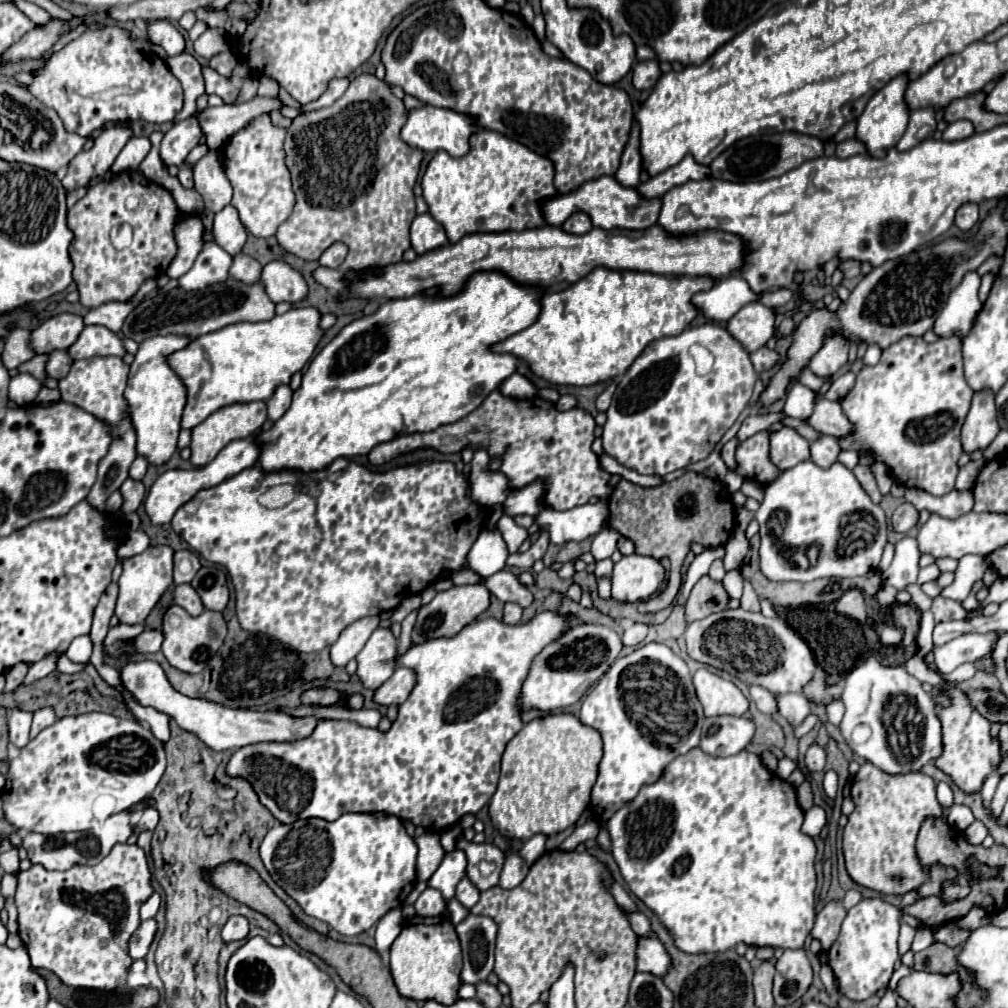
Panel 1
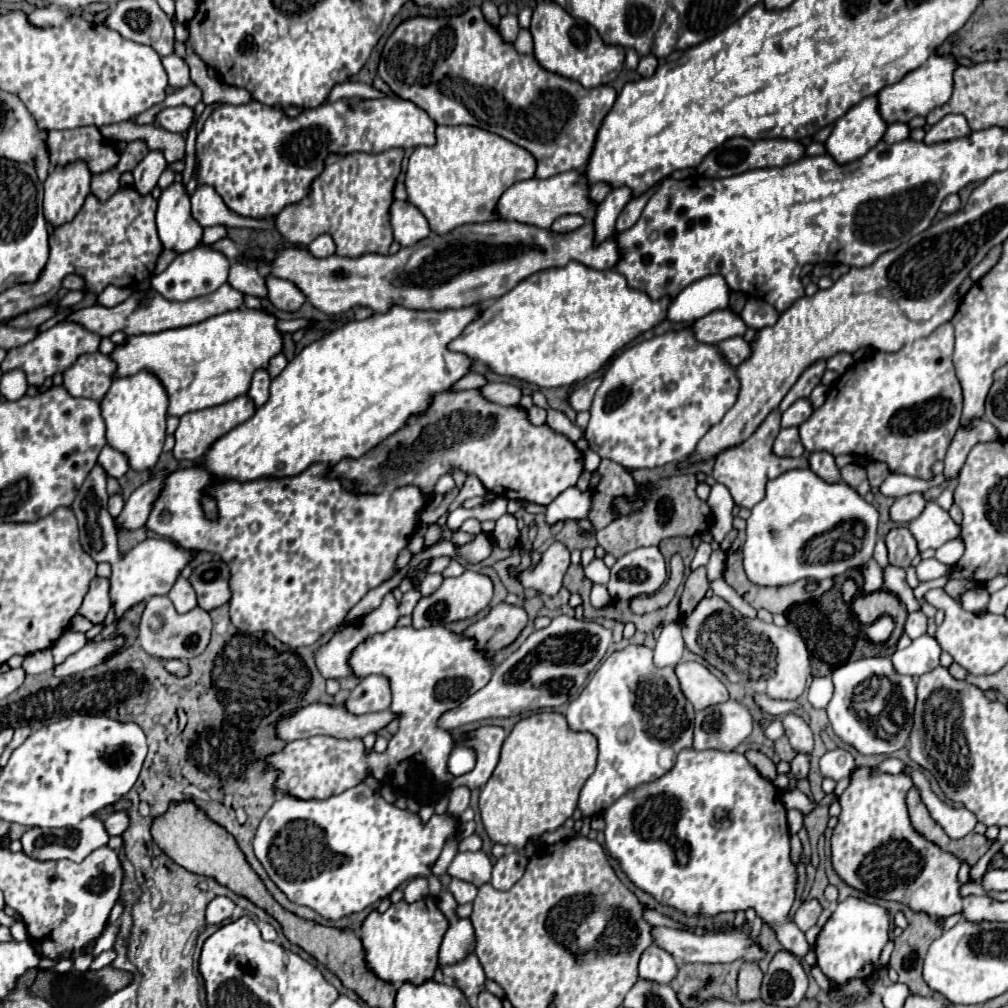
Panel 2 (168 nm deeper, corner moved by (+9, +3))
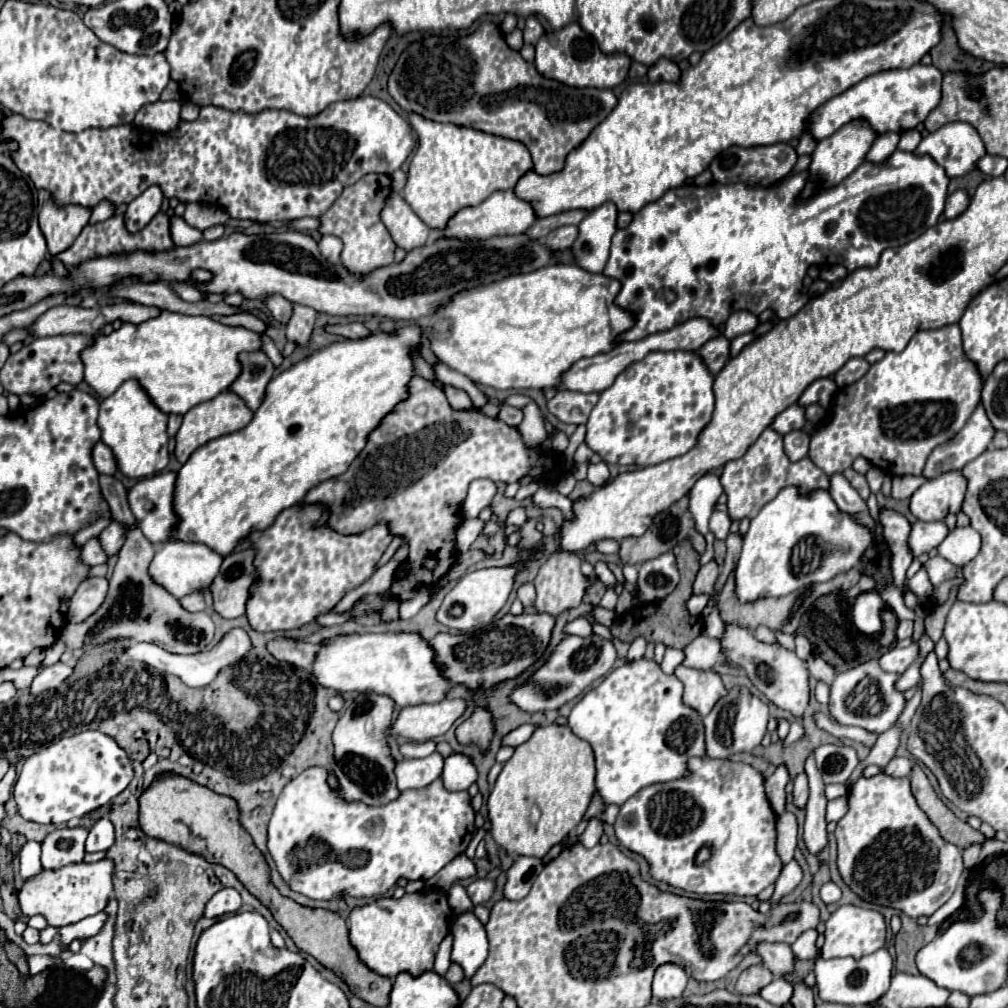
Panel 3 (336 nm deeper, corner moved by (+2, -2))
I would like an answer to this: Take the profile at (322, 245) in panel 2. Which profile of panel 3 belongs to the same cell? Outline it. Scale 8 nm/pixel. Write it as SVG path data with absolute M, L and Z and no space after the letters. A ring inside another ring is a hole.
M322 237L320 243L320 253L324 253L324 257L332 263L340 261L340 251L342 251L342 241L338 237Z

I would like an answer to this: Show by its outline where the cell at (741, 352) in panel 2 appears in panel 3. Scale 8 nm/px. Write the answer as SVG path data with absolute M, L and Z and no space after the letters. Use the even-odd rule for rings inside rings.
M722 335L716 337L712 341L708 341L708 345L700 347L696 353L700 353L704 357L704 363L708 365L708 369L712 369L712 373L720 373L722 367L728 363L730 359L730 341Z

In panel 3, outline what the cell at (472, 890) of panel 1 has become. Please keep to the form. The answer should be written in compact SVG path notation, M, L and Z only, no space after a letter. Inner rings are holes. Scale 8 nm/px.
M474 879L468 887L468 897L472 899L474 905L480 905L480 903L486 903L490 897L492 897L492 891L494 891L494 881L490 879Z

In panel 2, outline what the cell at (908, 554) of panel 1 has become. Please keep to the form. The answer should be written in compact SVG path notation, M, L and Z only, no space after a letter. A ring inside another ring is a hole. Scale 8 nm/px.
M887 566L885 572L883 572L883 576L885 576L885 588L891 594L895 594L901 604L905 604L907 612L921 612L921 604L913 596L913 590L911 590L911 586L905 580L905 570L903 568L899 568L899 566Z

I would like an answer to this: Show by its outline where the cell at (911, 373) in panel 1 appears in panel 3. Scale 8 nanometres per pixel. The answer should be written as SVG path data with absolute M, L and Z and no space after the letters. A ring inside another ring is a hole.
M946 325L942 329L932 329L932 331L920 331L916 333L916 337L912 337L912 341L902 353L888 351L886 357L874 363L862 379L838 391L830 417L822 421L812 435L808 457L826 475L842 473L844 469L852 465L856 457L862 455L874 467L882 469L886 475L918 477L922 475L930 453L944 441L950 441L970 419L972 411L976 409L980 401L980 389L982 389L980 373L976 373L976 367L964 357L958 325Z

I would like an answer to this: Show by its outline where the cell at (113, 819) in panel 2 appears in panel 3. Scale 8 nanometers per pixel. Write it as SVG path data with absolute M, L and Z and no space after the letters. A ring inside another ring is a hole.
M108 817L96 821L88 835L88 851L106 851L114 845L114 825Z

